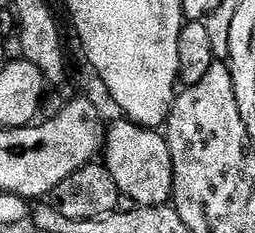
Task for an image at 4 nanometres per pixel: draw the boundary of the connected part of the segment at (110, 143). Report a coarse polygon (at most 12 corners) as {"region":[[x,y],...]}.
{"region":[[128,117],[109,123],[103,165],[130,204],[173,197],[166,136]]}

